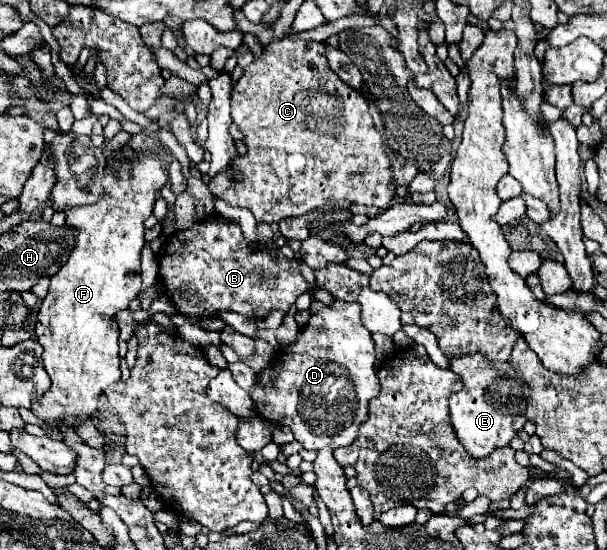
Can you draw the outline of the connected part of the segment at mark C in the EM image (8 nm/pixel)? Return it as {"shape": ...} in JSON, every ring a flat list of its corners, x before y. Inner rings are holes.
{"shape":[[283,38,283,40,275,40,271,42,269,46,263,48,263,56,259,60,255,60,253,64,249,64,245,68,245,74,237,80,237,84,233,86,233,100,231,100,231,116,233,116,233,122,239,124,241,132,245,134,245,146,247,146,247,154,245,156,235,156,231,160,231,168,229,170,223,170,219,174,215,174,211,180,209,180,209,192,219,198,219,200,225,200,229,206,239,206,239,208,247,208,253,212,253,216,257,218,257,222,267,222,267,224,273,224,273,222,281,222,283,218,291,218,291,216,303,216,307,214,309,210,313,208,321,208,323,202,331,202,333,206,339,206,339,208,349,208,353,202,357,204,373,204,377,208,387,208,393,194,395,194,395,186,393,186,393,180,391,180,391,172,389,172,389,158,387,154,383,152,383,142,381,142,381,136,379,132,375,130,373,126,373,120,371,120,371,114,367,110,367,100,359,94,359,90,355,90,353,86,345,84,329,66,327,66,327,52,325,52,325,44,323,42,307,42,307,40,299,40,299,38],[233,172,241,174,241,180,235,180]]}

